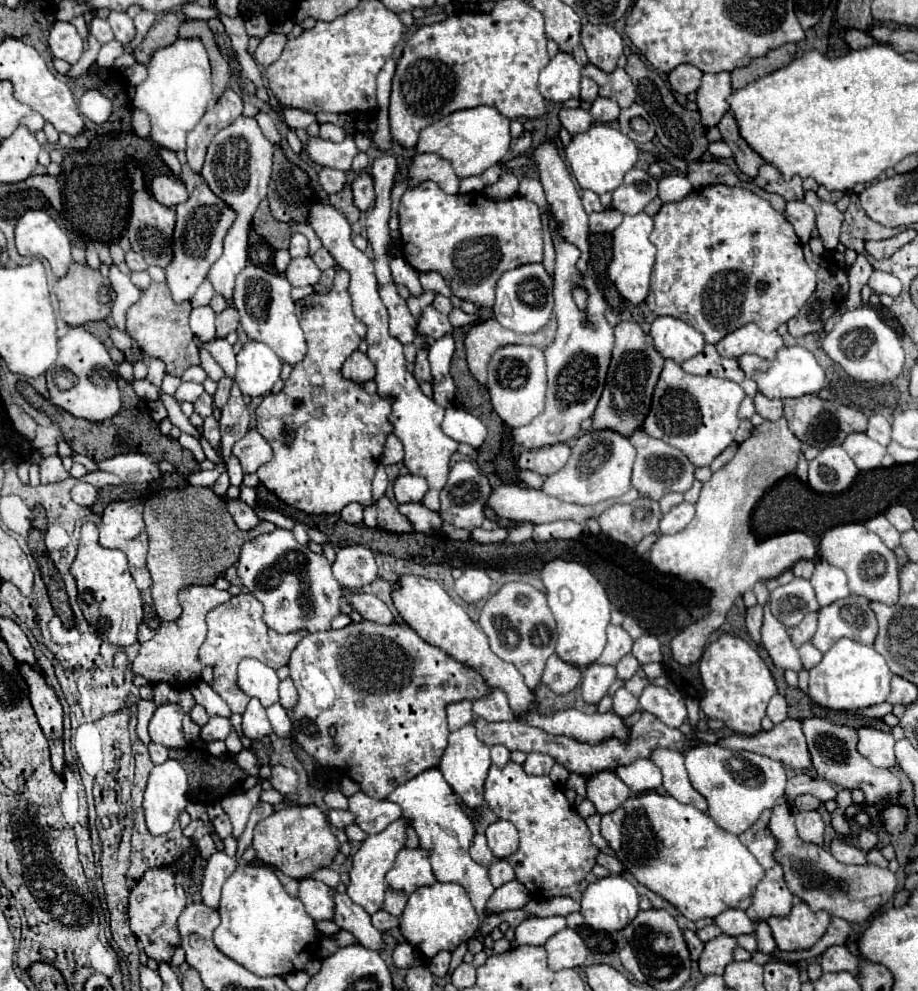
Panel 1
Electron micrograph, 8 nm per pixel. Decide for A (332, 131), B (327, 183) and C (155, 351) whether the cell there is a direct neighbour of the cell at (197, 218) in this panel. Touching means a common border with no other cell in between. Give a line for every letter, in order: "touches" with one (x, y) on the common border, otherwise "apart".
A: apart
B: apart
C: touches (172, 296)

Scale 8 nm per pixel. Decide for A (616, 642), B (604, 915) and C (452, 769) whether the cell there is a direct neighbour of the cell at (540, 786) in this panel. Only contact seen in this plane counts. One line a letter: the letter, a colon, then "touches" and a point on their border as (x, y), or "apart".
A: apart
B: touches (582, 892)
C: touches (483, 785)

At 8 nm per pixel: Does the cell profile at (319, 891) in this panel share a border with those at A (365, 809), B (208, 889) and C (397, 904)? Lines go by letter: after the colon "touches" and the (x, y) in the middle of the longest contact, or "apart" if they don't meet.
A: apart
B: apart
C: apart

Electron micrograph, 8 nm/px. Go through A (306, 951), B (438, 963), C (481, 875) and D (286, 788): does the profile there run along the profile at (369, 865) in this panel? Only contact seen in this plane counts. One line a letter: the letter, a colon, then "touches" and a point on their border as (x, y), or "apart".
A: apart
B: apart
C: touches (408, 819)
D: apart

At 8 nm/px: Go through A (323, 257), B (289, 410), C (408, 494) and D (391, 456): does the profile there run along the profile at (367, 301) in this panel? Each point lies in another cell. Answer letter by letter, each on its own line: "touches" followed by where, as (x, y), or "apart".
A: touches (330, 255)
B: touches (351, 301)
C: touches (426, 481)
D: touches (401, 442)

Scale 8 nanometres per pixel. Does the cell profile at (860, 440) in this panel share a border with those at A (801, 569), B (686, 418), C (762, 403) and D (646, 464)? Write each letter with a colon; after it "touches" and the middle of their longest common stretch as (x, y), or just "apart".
A: apart
B: apart
C: apart
D: apart

